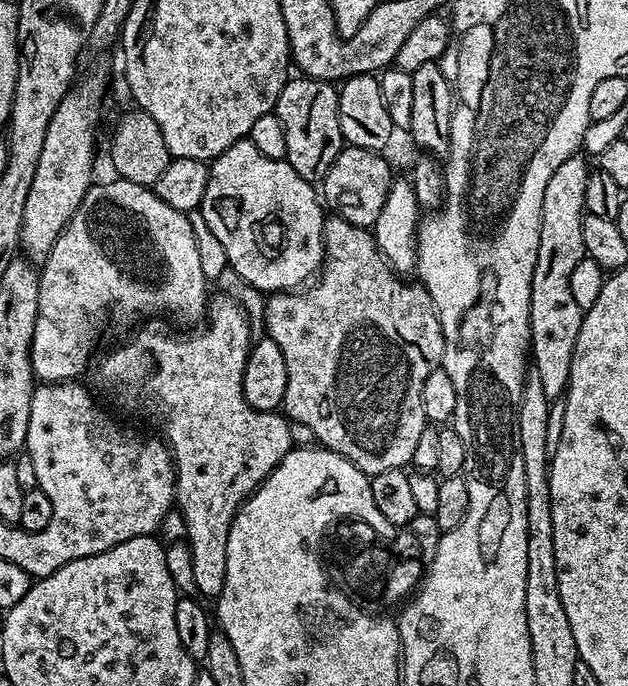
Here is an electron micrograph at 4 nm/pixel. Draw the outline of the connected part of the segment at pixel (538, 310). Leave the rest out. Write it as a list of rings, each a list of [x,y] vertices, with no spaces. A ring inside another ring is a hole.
[[[575,156],[567,159],[554,170],[553,177],[546,184],[539,228],[538,261],[531,279],[530,360],[541,374],[543,389],[549,402],[561,399],[567,389],[574,346],[578,342],[578,330],[584,321],[585,311],[575,302],[569,282],[576,264],[586,256],[581,222],[590,166],[581,158],[583,157]]]

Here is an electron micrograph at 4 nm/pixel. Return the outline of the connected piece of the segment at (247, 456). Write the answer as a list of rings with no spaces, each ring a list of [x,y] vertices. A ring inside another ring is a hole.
[[[219,295],[211,297],[206,323],[199,330],[189,331],[192,332],[189,336],[171,336],[160,328],[140,328],[125,344],[118,345],[96,368],[96,380],[106,395],[116,396],[117,402],[124,408],[144,408],[149,400],[153,414],[164,427],[162,436],[176,469],[174,504],[185,519],[186,545],[188,544],[188,552],[192,555],[192,584],[209,598],[220,596],[222,586],[226,586],[226,542],[228,527],[232,524],[236,511],[294,447],[290,438],[289,421],[279,411],[259,412],[246,402],[242,378],[254,336],[248,333],[250,325],[243,308],[231,296]],[[188,396],[208,396],[193,410],[193,428],[189,432]]]

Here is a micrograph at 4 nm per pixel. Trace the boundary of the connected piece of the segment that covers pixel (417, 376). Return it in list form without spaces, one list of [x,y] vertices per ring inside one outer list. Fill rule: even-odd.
[[[332,214],[324,222],[324,262],[315,283],[303,290],[273,292],[264,301],[262,328],[268,331],[265,332],[267,339],[278,342],[278,350],[282,350],[282,358],[286,358],[288,381],[282,408],[287,419],[310,426],[314,432],[315,443],[319,447],[342,454],[342,458],[354,462],[354,466],[358,466],[358,470],[365,472],[369,478],[386,470],[403,469],[411,465],[412,455],[418,446],[418,438],[422,438],[422,430],[429,423],[422,410],[422,386],[426,386],[426,378],[430,378],[433,370],[441,367],[444,359],[444,335],[430,294],[419,282],[403,284],[400,280],[403,279],[388,265],[388,261],[380,253],[380,247],[376,245],[375,235],[369,229],[354,226],[341,216]]]

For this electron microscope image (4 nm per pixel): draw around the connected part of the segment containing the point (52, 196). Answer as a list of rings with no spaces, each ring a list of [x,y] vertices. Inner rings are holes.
[[[100,72],[82,76],[75,87],[64,95],[62,102],[58,102],[58,110],[54,110],[54,118],[50,118],[50,126],[46,126],[46,143],[42,145],[42,154],[38,157],[38,170],[34,170],[34,183],[30,185],[30,195],[26,198],[26,210],[22,210],[20,248],[32,262],[42,262],[50,254],[54,242],[58,242],[82,198],[94,183],[92,159],[96,156],[96,123],[100,120],[100,103],[104,100],[108,80]]]

